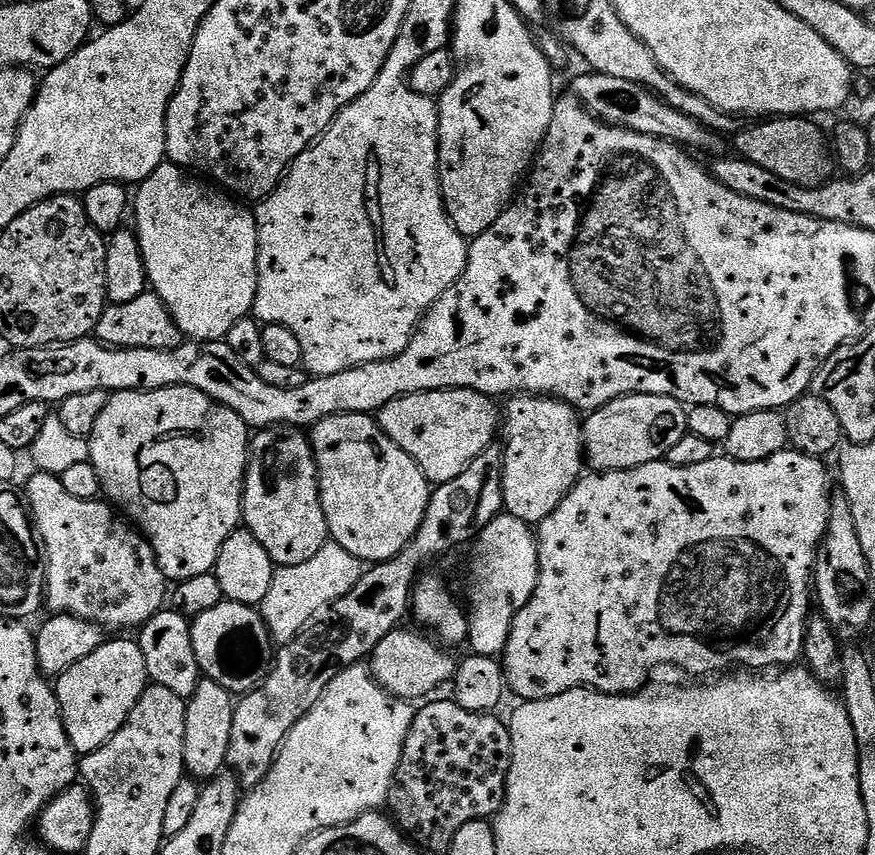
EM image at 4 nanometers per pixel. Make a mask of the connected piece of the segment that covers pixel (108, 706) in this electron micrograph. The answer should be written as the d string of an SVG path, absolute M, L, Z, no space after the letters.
M109 639L102 646L98 646L98 650L94 650L94 654L86 654L86 658L82 658L82 662L74 662L74 666L70 666L70 670L63 672L55 681L54 691L56 701L60 704L60 716L64 719L64 729L75 752L87 754L98 750L106 742L110 742L110 738L114 738L114 734L118 734L118 730L122 730L130 710L134 710L138 698L142 698L144 689L148 687L149 683L146 658L142 658L142 650L135 639Z

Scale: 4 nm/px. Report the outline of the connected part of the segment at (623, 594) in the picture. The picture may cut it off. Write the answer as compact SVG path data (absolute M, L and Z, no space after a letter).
M783 450L758 462L740 462L716 454L712 459L689 468L674 466L663 459L651 460L630 470L581 475L570 494L562 498L558 510L535 529L536 549L540 552L540 577L530 602L518 610L513 620L508 644L502 653L507 691L520 696L516 698L521 701L554 698L572 688L592 688L596 692L622 696L645 687L649 683L648 672L654 671L659 664L673 664L692 676L704 676L700 678L729 670L784 670L795 665L804 654L804 635L810 615L808 607L814 604L816 553L824 543L828 518L832 514L832 496L828 492L828 472L824 464L823 459L815 456Z

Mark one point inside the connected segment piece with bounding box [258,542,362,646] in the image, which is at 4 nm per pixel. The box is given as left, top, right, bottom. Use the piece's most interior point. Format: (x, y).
(295, 592)

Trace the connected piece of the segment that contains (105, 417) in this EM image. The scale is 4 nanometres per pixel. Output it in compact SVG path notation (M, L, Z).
M181 384L153 392L114 392L109 395L106 410L102 410L98 422L94 422L94 430L92 435L87 437L87 442L89 461L98 474L103 495L142 533L144 539L154 550L154 554L158 558L158 566L164 577L169 582L179 582L198 578L198 574L212 572L218 562L222 542L226 542L226 538L230 538L230 534L237 531L242 524L244 476L248 473L250 455L250 429L247 424L242 422L242 418L238 418L238 414L234 414L234 410L230 410L219 404L217 400L212 400L206 394L202 394L202 390L194 390Z

